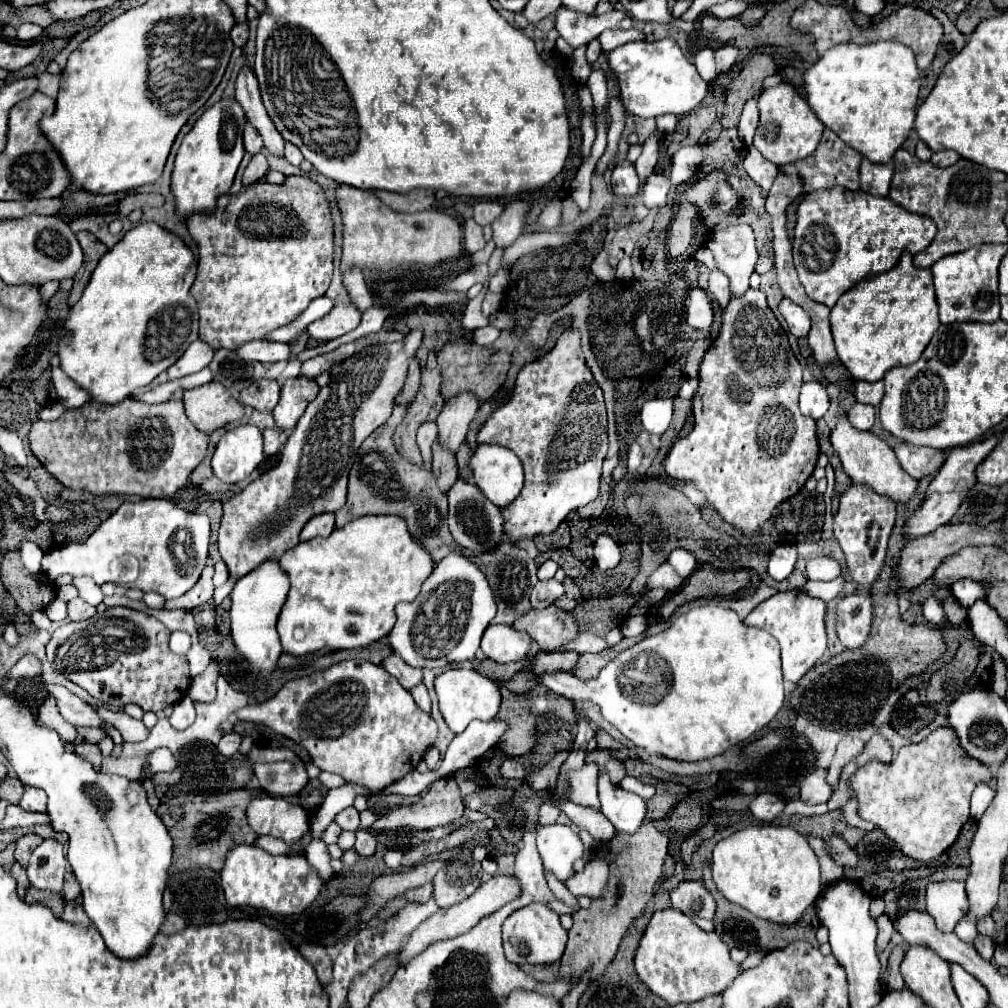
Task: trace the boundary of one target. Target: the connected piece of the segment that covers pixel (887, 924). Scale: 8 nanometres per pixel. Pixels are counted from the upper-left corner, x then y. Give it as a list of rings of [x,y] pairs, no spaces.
[[[879,916],[877,920],[877,928],[879,928],[879,936],[877,936],[877,952],[881,954],[883,950],[885,950],[885,946],[889,944],[889,940],[891,940],[891,936],[893,936],[893,932],[895,932],[895,928],[893,928],[893,922],[891,922],[891,918],[889,916]]]

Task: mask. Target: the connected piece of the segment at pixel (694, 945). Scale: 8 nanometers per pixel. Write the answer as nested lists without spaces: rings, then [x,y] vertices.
[[[679,910],[655,912],[635,954],[639,978],[667,1004],[689,1004],[721,994],[741,974],[741,964],[731,960],[729,946],[715,934],[701,930]]]

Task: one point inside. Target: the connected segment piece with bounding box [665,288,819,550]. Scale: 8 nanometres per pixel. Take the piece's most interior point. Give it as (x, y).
(751, 448)

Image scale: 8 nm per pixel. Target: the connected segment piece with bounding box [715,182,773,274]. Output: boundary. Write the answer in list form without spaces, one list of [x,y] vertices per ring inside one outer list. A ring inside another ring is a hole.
[[[741,182],[739,188],[739,210],[733,208],[729,212],[719,212],[715,226],[729,226],[733,224],[749,224],[755,230],[757,238],[757,250],[759,250],[759,262],[755,266],[757,274],[765,274],[773,268],[773,232],[771,232],[771,222],[769,214],[765,212],[765,198],[767,192],[763,192],[757,184],[747,184]],[[735,214],[735,216],[733,216]]]

